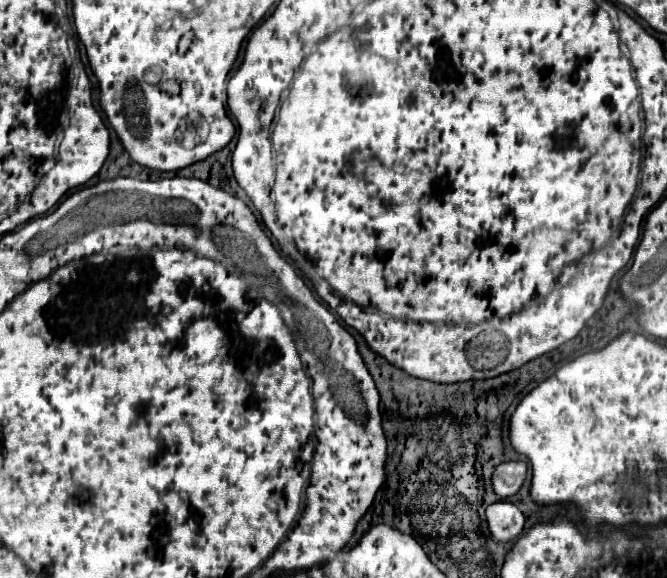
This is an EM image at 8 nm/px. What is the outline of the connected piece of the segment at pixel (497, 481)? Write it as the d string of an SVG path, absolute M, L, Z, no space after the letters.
M524 460L502 462L502 464L494 470L494 476L492 476L494 492L496 492L500 498L514 496L514 494L522 488L522 484L524 484L526 472L528 472L528 466L526 466Z

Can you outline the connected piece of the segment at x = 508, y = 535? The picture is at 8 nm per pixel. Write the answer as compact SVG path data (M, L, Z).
M500 500L488 506L486 510L486 520L492 536L498 542L508 542L520 536L524 528L524 516L522 512L508 500Z

